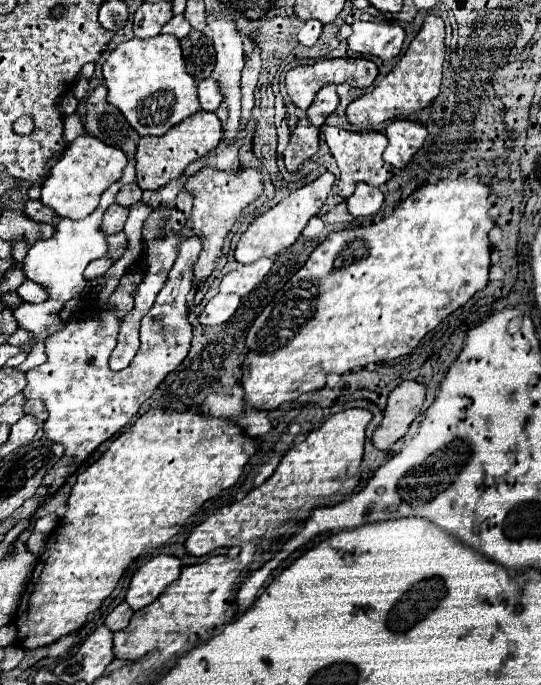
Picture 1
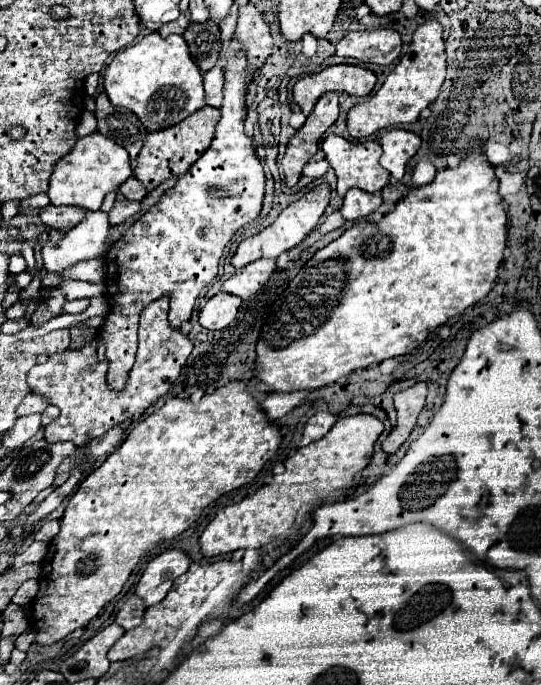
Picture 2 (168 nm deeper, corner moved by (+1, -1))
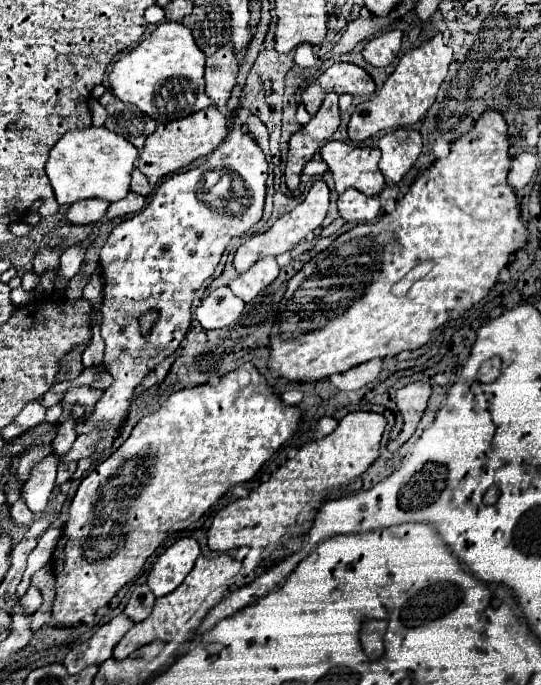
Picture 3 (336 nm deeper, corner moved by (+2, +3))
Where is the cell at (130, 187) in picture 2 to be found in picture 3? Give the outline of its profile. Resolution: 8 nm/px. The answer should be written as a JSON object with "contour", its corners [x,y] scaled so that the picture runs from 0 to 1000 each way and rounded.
{"contour":[[[255,247],[244,250],[244,270],[240,270],[240,276],[248,282],[255,282],[255,285],[266,285],[266,288],[281,282],[281,270],[274,267],[274,261]]]}

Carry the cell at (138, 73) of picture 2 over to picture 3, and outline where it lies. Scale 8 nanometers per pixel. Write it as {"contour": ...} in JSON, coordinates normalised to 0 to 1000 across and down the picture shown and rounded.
{"contour":[[[311,31],[292,36],[251,72],[226,80],[200,115],[222,147],[255,153],[292,180],[311,180],[396,153],[377,136],[377,89],[381,80],[362,69],[355,45],[336,34]]]}

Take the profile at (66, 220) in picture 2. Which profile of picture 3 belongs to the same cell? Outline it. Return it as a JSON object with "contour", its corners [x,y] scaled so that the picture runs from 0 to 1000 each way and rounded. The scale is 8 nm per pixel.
{"contour":[[[174,291],[174,293],[144,293],[144,296],[137,296],[126,305],[122,317],[137,328],[163,328],[163,326],[192,323],[196,308],[200,308],[200,299],[203,299],[203,293],[185,293],[185,291]]]}

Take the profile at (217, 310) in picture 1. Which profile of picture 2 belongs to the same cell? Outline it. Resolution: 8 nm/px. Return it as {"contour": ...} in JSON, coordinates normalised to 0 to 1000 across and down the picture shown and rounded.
{"contour":[[[401,428],[372,451],[368,472],[379,480],[412,480],[434,466],[434,460],[442,454],[442,445],[445,445],[442,434],[423,431],[423,428]]]}

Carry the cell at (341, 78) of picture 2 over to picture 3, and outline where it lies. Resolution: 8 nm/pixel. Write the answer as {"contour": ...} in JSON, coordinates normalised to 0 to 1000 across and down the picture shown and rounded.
{"contour":[[[617,92],[606,98],[562,136],[558,150],[573,168],[584,168],[603,136],[647,136],[647,139],[684,139],[691,136],[688,112],[662,95]]]}

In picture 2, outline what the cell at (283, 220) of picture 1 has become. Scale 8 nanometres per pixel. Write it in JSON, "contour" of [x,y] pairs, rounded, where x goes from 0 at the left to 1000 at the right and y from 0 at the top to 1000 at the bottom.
{"contour":[[[593,267],[590,273],[582,273],[582,276],[575,276],[571,282],[564,282],[556,291],[542,293],[534,302],[527,302],[527,305],[512,314],[512,320],[508,320],[497,331],[482,334],[482,337],[479,337],[475,343],[468,343],[468,346],[457,346],[457,349],[445,352],[445,358],[438,361],[438,366],[434,366],[431,378],[427,378],[431,390],[434,390],[434,393],[449,393],[453,387],[460,387],[460,384],[468,384],[468,381],[475,381],[475,378],[482,378],[482,375],[512,378],[523,366],[542,364],[545,358],[553,358],[553,355],[564,349],[564,343],[575,340],[575,337],[590,328],[590,320],[593,320],[601,302],[608,299],[608,285],[612,285],[608,267]]]}

